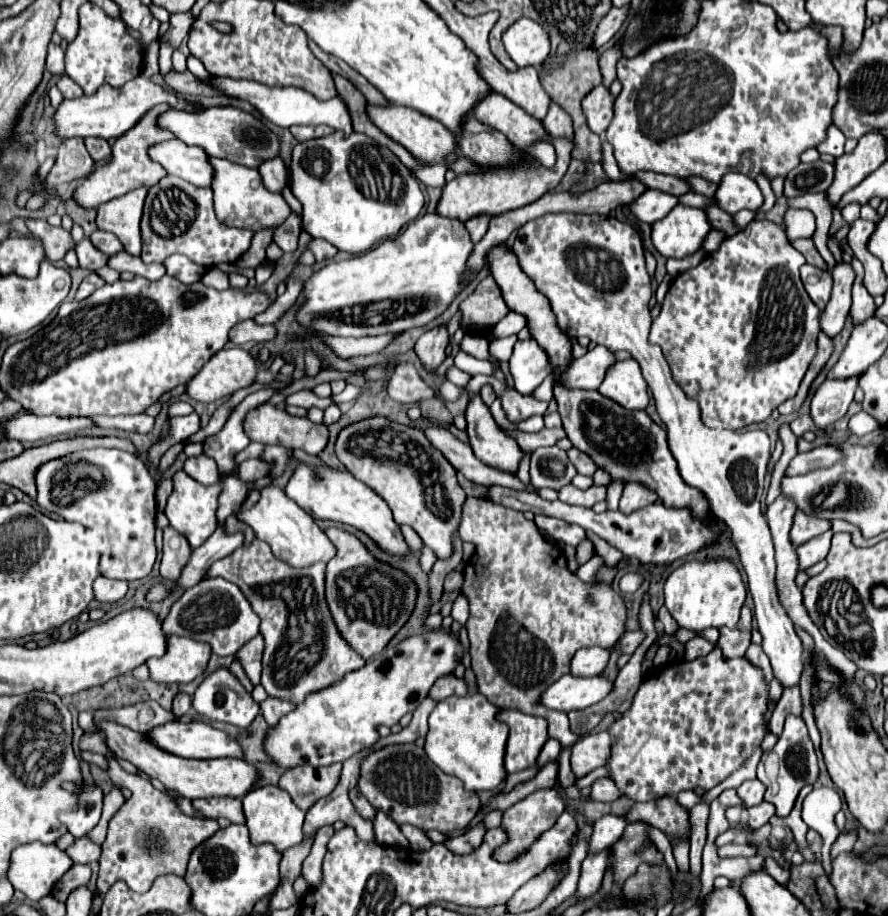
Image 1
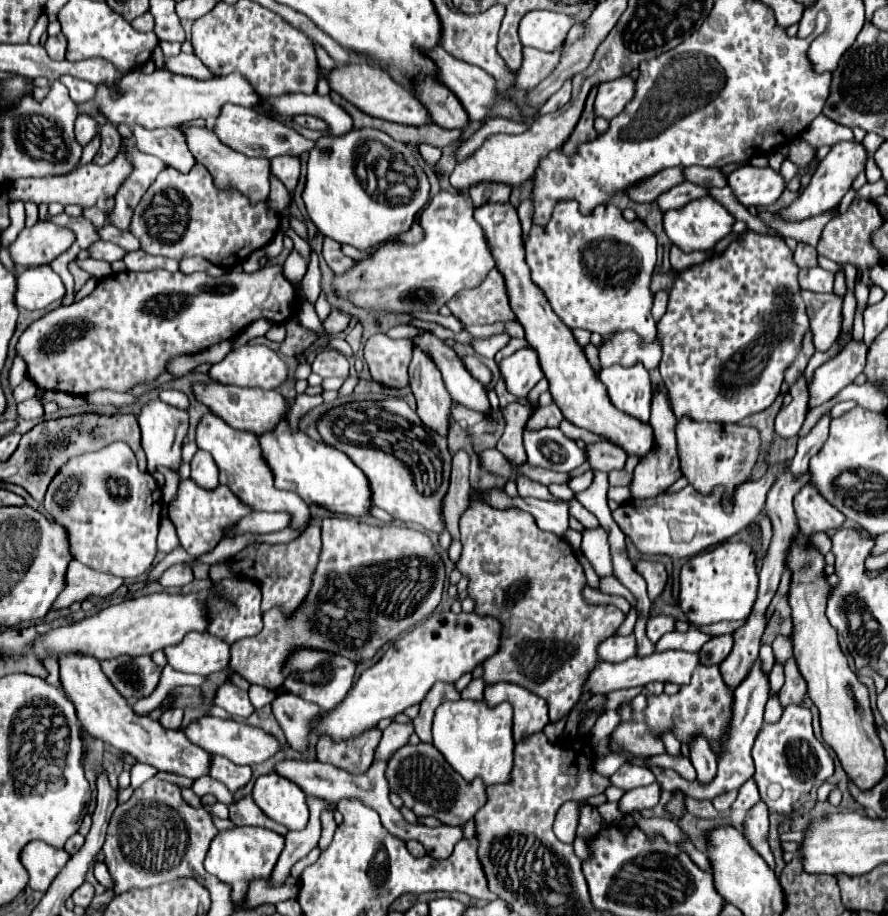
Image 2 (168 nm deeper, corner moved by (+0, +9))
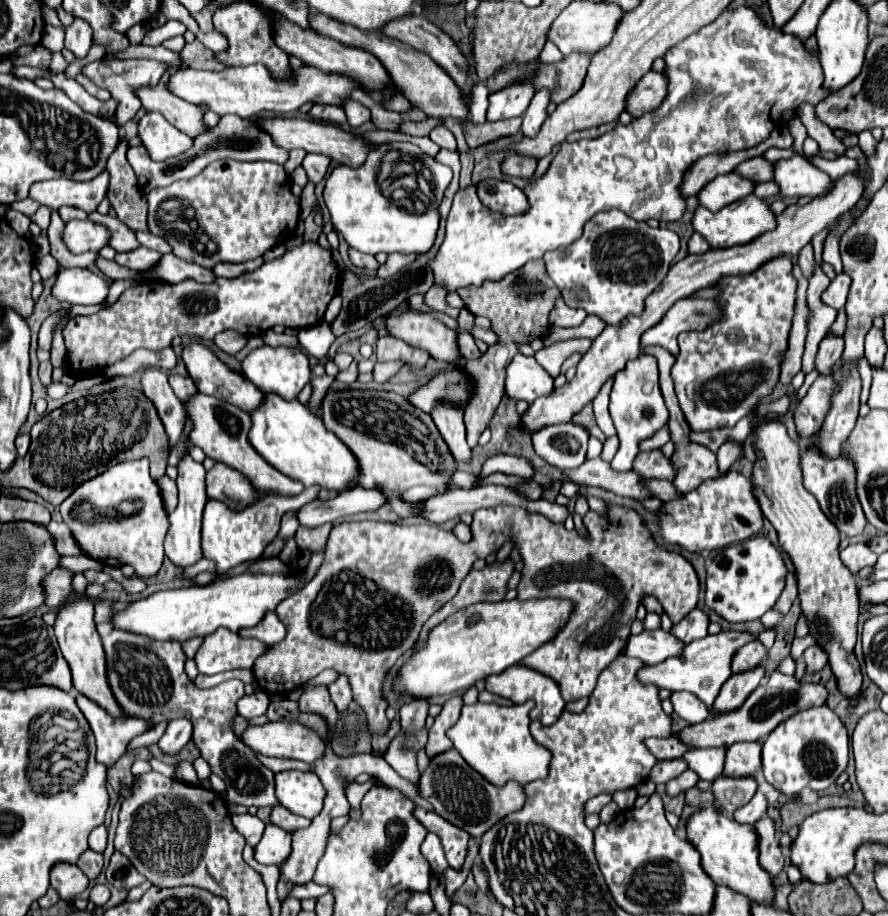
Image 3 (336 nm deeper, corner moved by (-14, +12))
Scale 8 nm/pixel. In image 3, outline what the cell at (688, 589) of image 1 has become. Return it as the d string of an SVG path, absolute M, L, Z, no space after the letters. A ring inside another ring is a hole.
M752 536L724 548L706 566L706 572L706 606L728 622L760 620L780 598L788 576L780 550L764 536Z

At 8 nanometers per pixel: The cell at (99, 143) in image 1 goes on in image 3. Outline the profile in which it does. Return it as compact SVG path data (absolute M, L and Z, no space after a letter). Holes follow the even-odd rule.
M120 140L116 152L108 160L106 168L110 174L108 200L116 210L118 218L124 220L124 224L128 224L132 230L146 230L148 202L146 198L142 198L136 174L126 160L126 150L128 150L126 140Z

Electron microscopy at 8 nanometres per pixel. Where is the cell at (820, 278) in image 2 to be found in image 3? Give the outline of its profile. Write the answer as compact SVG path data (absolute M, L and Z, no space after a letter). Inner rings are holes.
M842 272L842 274L838 274L832 282L830 282L830 286L822 292L822 302L826 304L826 306L830 306L830 308L834 308L834 310L840 310L840 308L844 308L844 304L846 304L846 298L848 298L848 290L850 290L850 280L848 280L848 276Z

